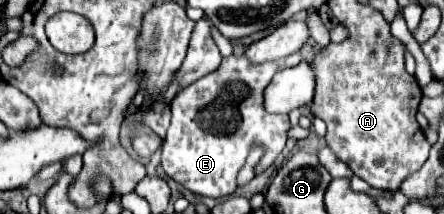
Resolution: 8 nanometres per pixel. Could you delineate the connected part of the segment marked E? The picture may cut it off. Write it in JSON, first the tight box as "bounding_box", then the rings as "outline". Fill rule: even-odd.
{"bounding_box":[162,56,290,198],"outline":[[[228,56],[220,68],[180,90],[170,104],[172,124],[162,144],[164,172],[200,196],[222,198],[236,192],[238,172],[252,148],[264,148],[256,174],[266,170],[282,152],[290,130],[286,114],[270,114],[264,108],[264,90],[278,68],[276,60],[252,64],[246,56]]]}

